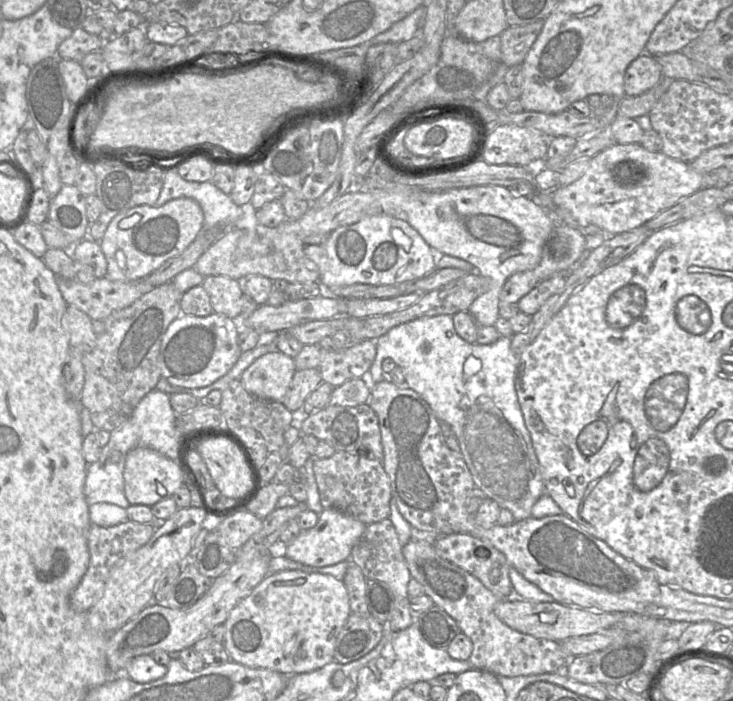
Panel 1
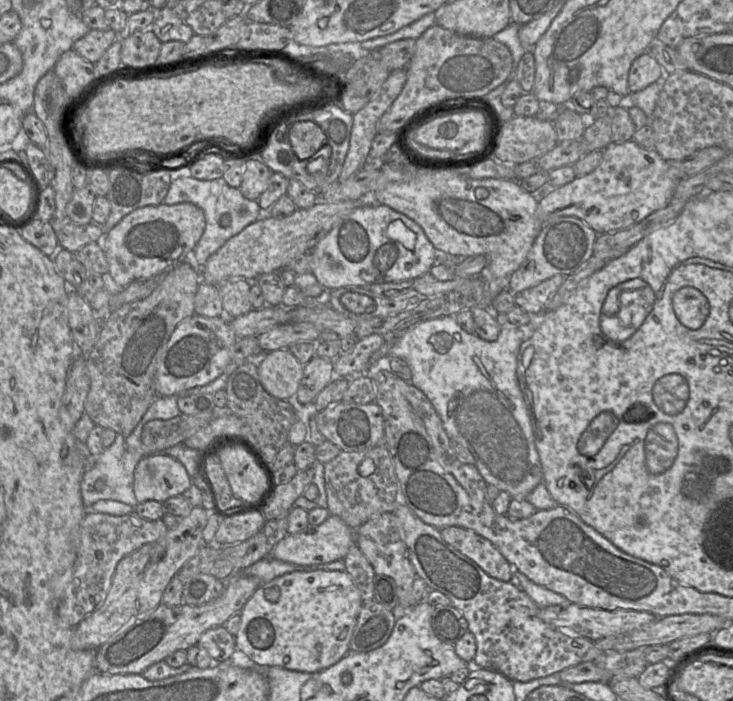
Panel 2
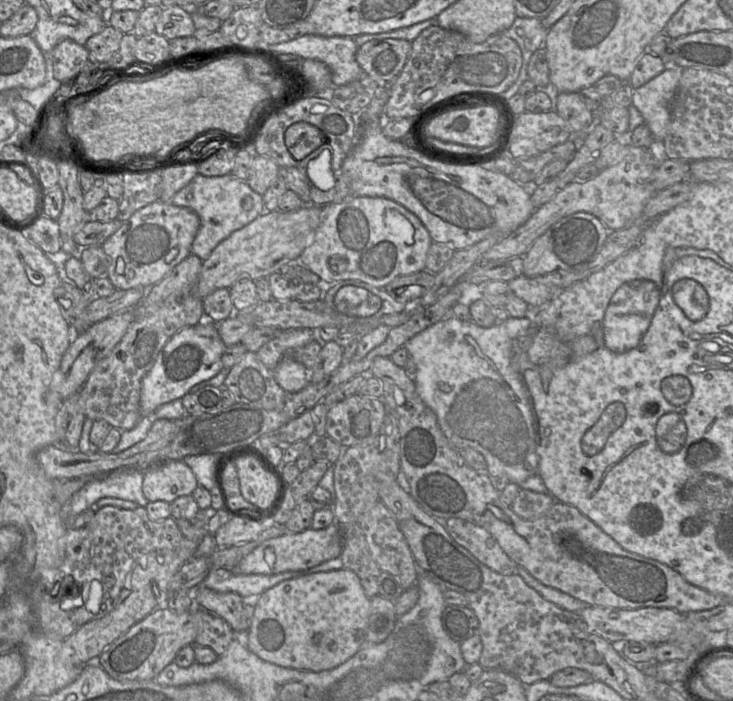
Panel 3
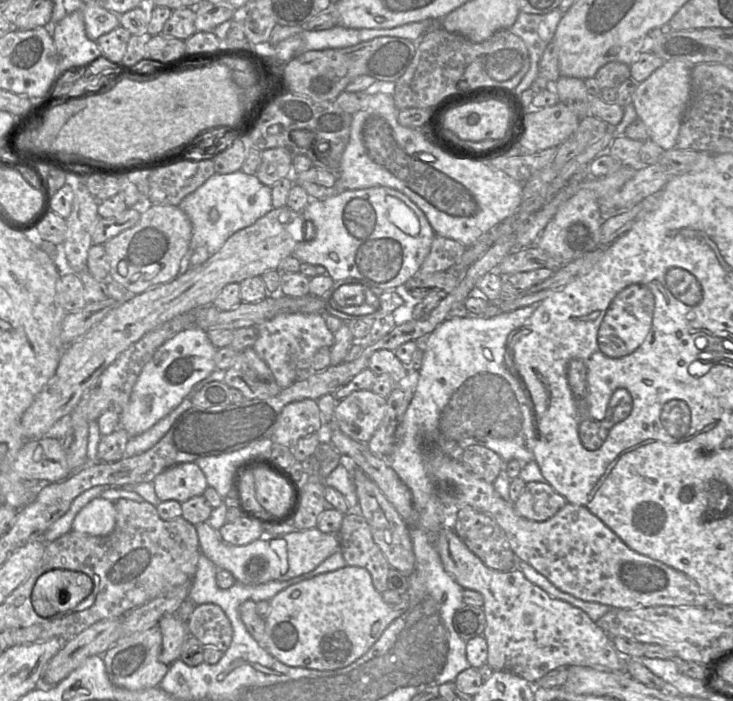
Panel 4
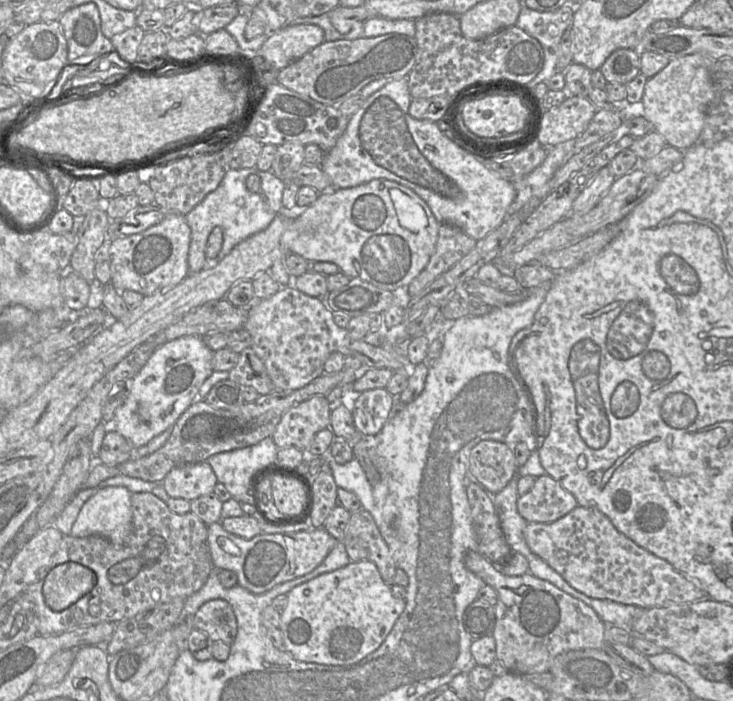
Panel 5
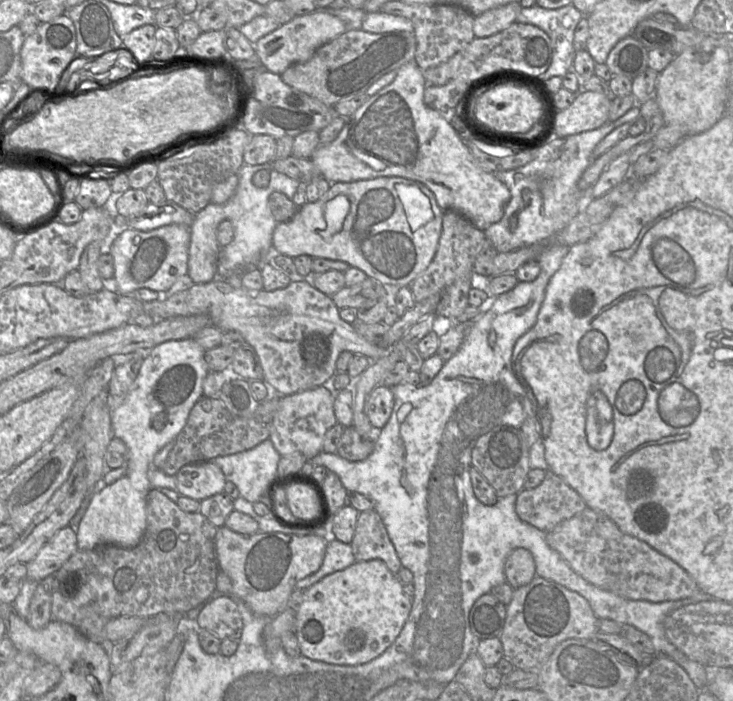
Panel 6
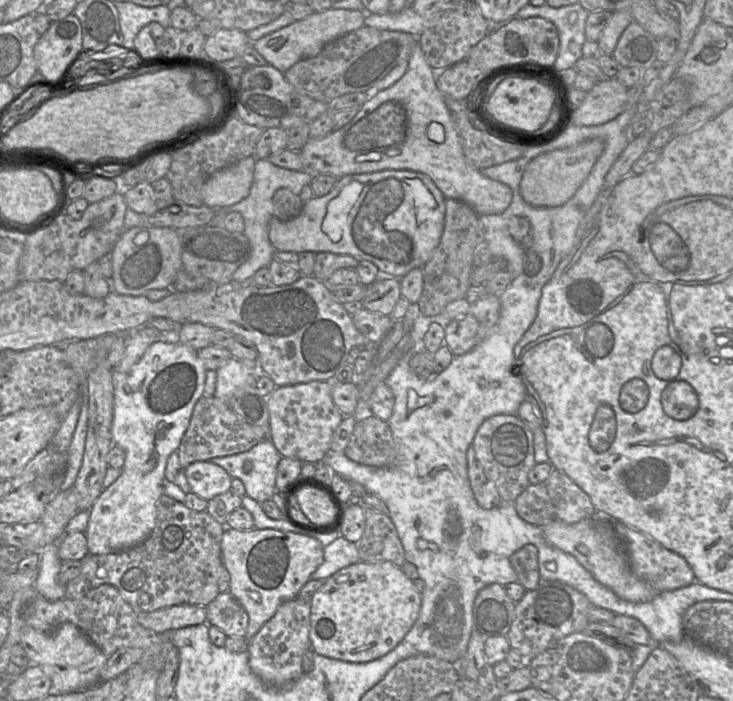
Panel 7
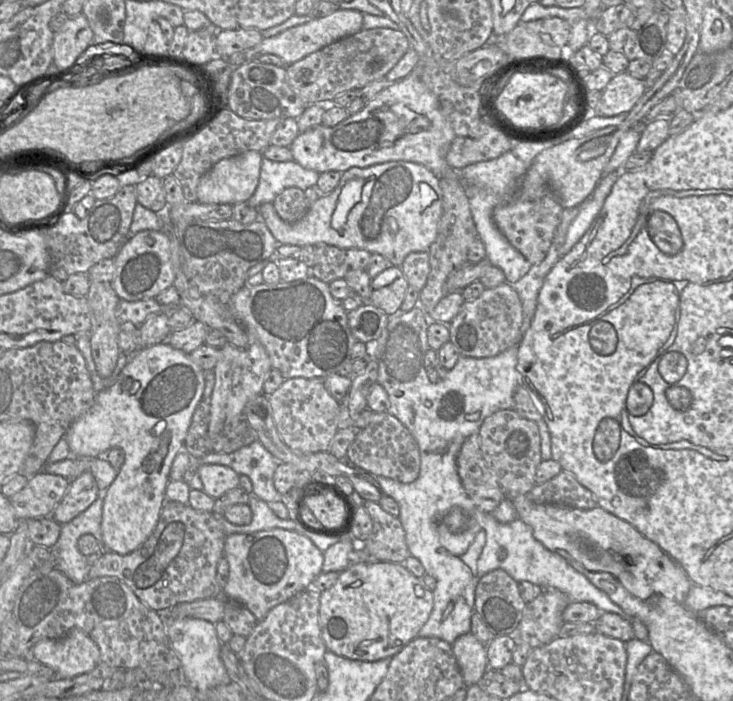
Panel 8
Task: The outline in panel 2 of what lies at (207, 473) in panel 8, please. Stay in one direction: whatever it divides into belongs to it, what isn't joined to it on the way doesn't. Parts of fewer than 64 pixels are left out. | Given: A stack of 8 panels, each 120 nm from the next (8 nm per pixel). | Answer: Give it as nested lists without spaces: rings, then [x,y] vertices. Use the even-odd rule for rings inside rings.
[[[155,453],[143,457],[134,471],[133,489],[138,503],[149,500],[163,503],[171,497],[183,494],[192,484],[192,478],[184,465],[164,453]]]

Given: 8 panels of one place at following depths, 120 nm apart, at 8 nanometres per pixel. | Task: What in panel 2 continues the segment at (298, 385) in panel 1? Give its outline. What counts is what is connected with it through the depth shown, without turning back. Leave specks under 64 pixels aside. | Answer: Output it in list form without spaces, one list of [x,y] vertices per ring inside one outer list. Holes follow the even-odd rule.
[[[314,356],[303,368],[294,401],[304,405],[312,403],[317,395],[336,377],[333,371],[333,359]]]

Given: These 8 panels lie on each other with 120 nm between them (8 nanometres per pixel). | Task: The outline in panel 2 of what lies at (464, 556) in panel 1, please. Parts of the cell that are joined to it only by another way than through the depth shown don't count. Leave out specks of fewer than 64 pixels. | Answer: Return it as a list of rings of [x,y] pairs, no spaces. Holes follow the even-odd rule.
[[[447,526],[439,530],[448,544],[473,560],[489,576],[504,582],[514,580],[513,566],[488,539],[459,526]]]

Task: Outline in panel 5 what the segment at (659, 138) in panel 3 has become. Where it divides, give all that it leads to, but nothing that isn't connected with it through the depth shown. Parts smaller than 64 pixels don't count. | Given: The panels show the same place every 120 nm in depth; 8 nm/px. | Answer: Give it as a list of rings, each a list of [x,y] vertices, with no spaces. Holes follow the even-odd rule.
[[[701,53],[677,57],[671,59],[665,68],[646,82],[641,101],[643,116],[648,120],[651,128],[663,136],[668,146],[685,151],[696,144],[703,129],[706,109],[714,97],[714,88],[709,72],[713,61]]]

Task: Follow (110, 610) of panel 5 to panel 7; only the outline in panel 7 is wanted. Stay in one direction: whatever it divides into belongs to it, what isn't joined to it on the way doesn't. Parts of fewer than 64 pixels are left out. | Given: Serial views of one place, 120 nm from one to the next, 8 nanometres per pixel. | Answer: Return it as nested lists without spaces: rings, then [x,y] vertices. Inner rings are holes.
[[[163,493],[158,502],[157,502],[157,517],[156,517],[156,526],[154,527],[151,535],[140,545],[137,545],[131,549],[109,553],[104,555],[87,555],[81,560],[81,572],[80,574],[72,579],[66,585],[65,598],[67,599],[79,599],[83,597],[90,590],[99,587],[103,584],[111,584],[115,586],[123,598],[129,603],[132,609],[136,613],[147,613],[153,612],[164,607],[170,607],[178,604],[190,604],[196,606],[207,606],[211,603],[216,596],[220,593],[218,588],[218,578],[219,578],[219,568],[221,567],[221,540],[224,532],[224,525],[218,523],[206,510],[205,511],[195,511],[188,508],[184,503],[177,501],[174,498],[171,498],[167,494]]]

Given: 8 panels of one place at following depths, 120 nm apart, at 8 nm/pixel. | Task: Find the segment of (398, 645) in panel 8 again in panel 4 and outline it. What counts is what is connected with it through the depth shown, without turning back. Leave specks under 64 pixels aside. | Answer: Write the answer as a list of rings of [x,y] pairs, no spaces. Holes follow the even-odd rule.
[[[345,566],[335,571],[319,574],[313,578],[301,581],[291,585],[288,588],[277,593],[270,600],[270,613],[265,619],[266,645],[265,649],[277,660],[285,665],[292,667],[301,667],[312,670],[336,670],[352,664],[362,657],[372,645],[381,637],[385,629],[398,617],[400,617],[409,607],[409,600],[403,596],[403,600],[396,605],[387,604],[380,592],[373,586],[370,573],[363,567]]]

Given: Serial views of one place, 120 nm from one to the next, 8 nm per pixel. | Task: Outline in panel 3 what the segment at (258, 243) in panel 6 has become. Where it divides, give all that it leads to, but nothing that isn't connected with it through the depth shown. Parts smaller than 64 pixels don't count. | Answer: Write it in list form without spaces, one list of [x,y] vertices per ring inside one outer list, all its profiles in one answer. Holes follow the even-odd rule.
[[[232,173],[220,176],[197,174],[171,198],[171,203],[193,209],[199,216],[200,227],[192,242],[191,253],[206,260],[213,249],[232,232],[252,222],[264,212],[263,196],[254,191],[246,180]]]

